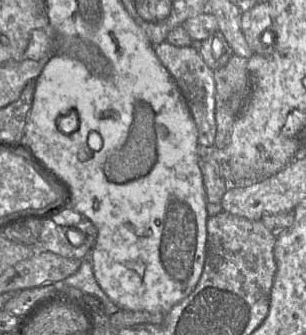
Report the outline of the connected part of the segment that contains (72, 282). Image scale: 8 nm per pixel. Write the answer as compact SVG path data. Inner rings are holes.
M84 258L81 261L81 265L75 274L59 284L58 290L62 294L69 292L68 288L75 288L84 294L97 297L104 306L106 315L113 315L120 310L99 286L94 276L93 265L88 258Z

